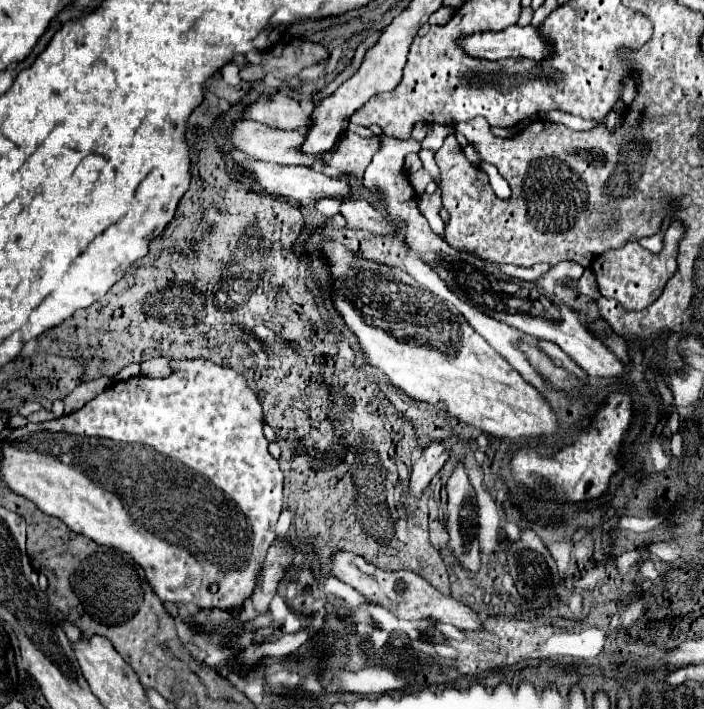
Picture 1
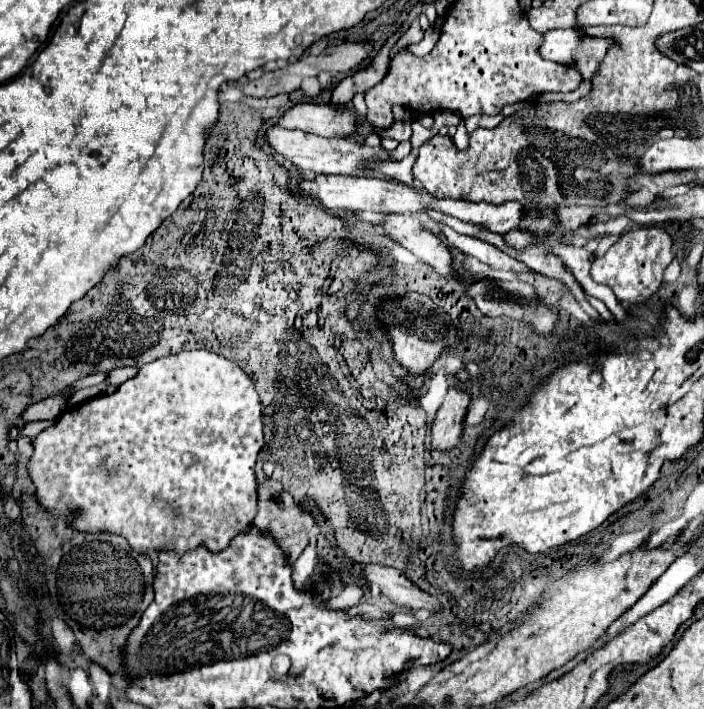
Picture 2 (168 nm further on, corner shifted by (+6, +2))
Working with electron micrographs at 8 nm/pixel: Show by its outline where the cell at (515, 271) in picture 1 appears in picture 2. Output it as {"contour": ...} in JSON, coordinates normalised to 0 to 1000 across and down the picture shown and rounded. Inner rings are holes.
{"contour":[[[783,346],[777,354],[780,354],[783,360],[788,360],[788,362],[794,362],[797,371],[800,371],[800,374],[817,388],[817,394],[825,399],[825,405],[828,405],[837,416],[854,422],[854,425],[865,433],[865,439],[874,444],[876,453],[891,453],[891,450],[893,450],[893,441],[876,427],[871,410],[865,410],[859,402],[848,402],[848,399],[839,394],[837,379],[839,379],[839,371],[842,371],[842,365],[845,365],[845,360],[842,360],[839,354],[834,354],[831,348],[817,348],[817,346]]]}

